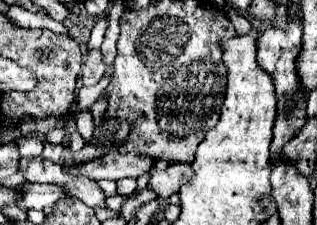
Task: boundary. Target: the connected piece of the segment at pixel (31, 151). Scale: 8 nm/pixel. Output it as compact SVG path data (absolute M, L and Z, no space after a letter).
M36 137L30 139L22 138L17 140L20 156L22 157L38 157L41 155L43 145Z

